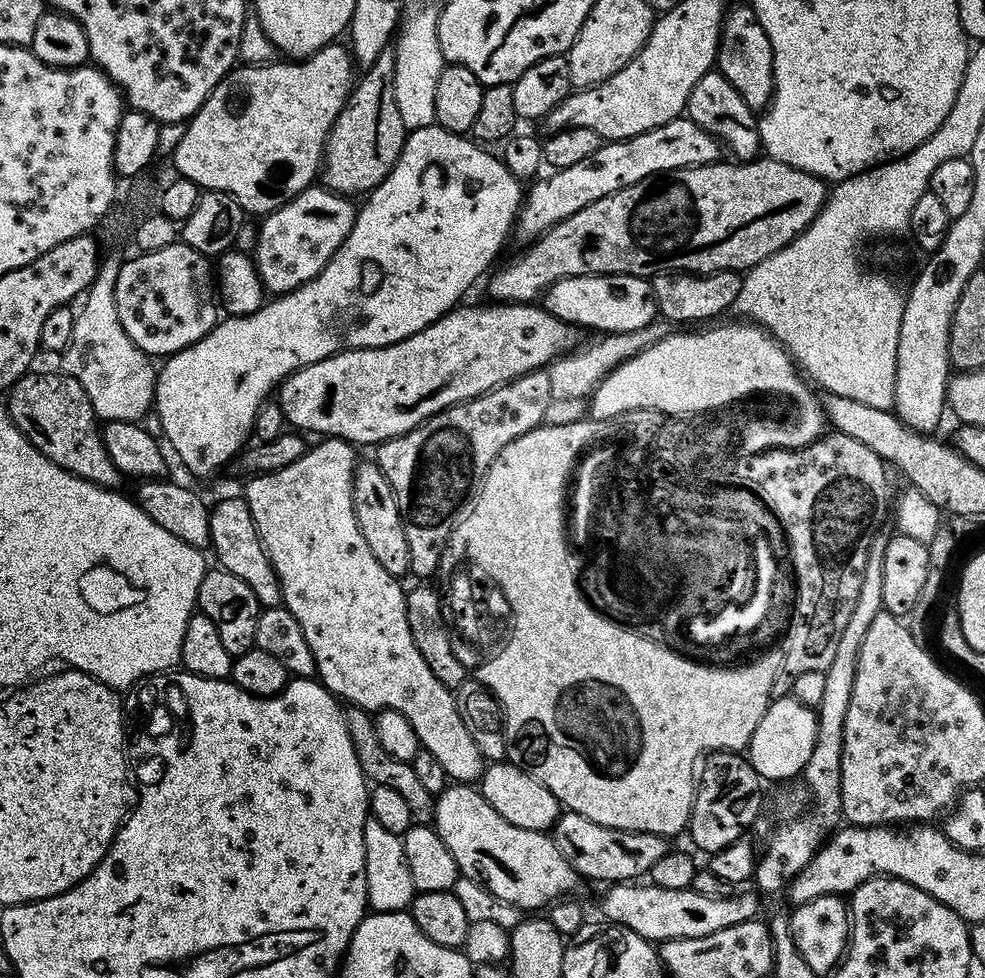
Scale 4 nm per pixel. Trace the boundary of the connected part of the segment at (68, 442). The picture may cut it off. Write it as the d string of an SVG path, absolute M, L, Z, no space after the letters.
M36 371L25 372L11 388L7 389L8 416L16 423L16 428L42 455L50 458L50 462L54 462L62 470L83 480L88 480L91 484L97 484L100 488L119 489L121 487L119 484L122 483L120 471L118 466L114 466L110 462L110 454L106 454L102 428L86 391L72 376L65 374L55 376L52 372Z

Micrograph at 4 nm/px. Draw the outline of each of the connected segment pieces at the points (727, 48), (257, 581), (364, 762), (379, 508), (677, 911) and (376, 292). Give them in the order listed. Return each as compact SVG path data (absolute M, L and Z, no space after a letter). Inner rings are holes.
M747 3L740 4L724 17L724 27L720 30L720 49L716 52L719 72L742 94L742 102L754 110L767 109L772 102L774 86L774 54L762 22L758 22L756 11Z
M243 495L228 496L211 505L210 538L211 551L216 551L215 563L242 578L242 582L254 590L254 598L258 598L261 609L281 607L284 595L280 589L280 579L260 540L258 526L254 526L254 514L250 514L250 506L244 501Z
M348 706L344 708L344 717L346 730L350 730L350 742L354 742L354 754L358 754L358 766L362 766L364 777L373 785L390 786L400 795L410 809L413 824L431 825L436 819L436 796L430 790L424 789L412 763L386 754L382 741L378 738L373 713L367 712L365 708Z
M361 463L357 467L356 475L352 477L352 497L356 500L358 526L362 530L362 538L366 538L366 546L370 546L370 554L378 558L386 574L397 578L404 578L404 575L407 577L412 571L410 542L406 542L406 526L398 510L394 490L390 482L386 482L386 474L382 474L379 464Z
M621 882L609 887L604 896L603 919L634 930L634 934L653 942L670 938L703 938L705 934L726 930L726 926L738 926L738 922L757 919L759 912L756 911L760 908L761 897L755 891L740 890L730 896L707 896L698 894L693 888L662 890L651 882L645 882L641 888L636 886L632 882Z
M437 123L425 128L411 129L405 135L404 145L394 170L390 170L388 177L377 188L367 193L365 200L368 201L364 205L362 203L359 205L356 221L350 230L350 234L344 239L342 246L338 246L338 250L332 255L330 262L326 262L326 266L313 280L298 286L293 292L285 292L269 299L254 314L228 316L221 319L215 328L209 330L208 335L203 340L198 340L188 348L168 356L161 363L164 365L159 365L156 377L154 412L160 415L160 428L164 431L165 436L163 436L163 439L165 441L168 439L172 443L172 448L180 455L181 462L194 475L208 476L211 472L218 471L232 455L233 459L249 443L250 437L253 435L252 423L258 414L260 405L271 397L268 396L271 392L273 395L277 385L299 368L305 368L314 362L322 362L333 356L334 353L346 352L350 348L381 348L382 346L390 346L394 342L402 342L402 338L410 338L410 334L418 334L418 330L430 326L439 316L445 316L447 312L452 311L463 301L460 299L471 290L472 283L484 271L487 273L493 267L492 259L499 254L504 239L507 236L509 238L513 231L522 201L521 181L516 180L514 174L510 174L510 170L506 170L504 161L499 155L491 156L484 148L487 147L473 142L467 135L451 132L440 127Z

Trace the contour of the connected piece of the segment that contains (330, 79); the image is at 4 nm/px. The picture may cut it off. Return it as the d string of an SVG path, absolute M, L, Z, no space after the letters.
M340 42L327 44L325 48L320 48L312 56L303 57L299 62L284 62L288 64L278 64L271 62L269 64L244 64L237 66L214 86L212 93L204 99L200 109L192 115L192 119L183 125L184 133L180 136L180 141L176 144L176 153L172 160L176 163L176 168L183 179L194 182L202 190L209 192L225 192L230 194L243 206L245 213L260 212L267 214L278 210L286 202L290 202L300 192L306 188L313 187L315 178L322 168L322 157L324 154L324 142L328 138L328 132L332 128L333 122L338 118L338 114L343 110L344 104L348 100L348 94L354 87L354 61L350 55L349 49L340 45Z

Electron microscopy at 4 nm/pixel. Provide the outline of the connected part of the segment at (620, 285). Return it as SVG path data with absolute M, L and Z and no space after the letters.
M571 276L554 282L542 297L542 306L554 318L564 324L575 324L577 329L593 328L596 334L607 334L639 330L655 320L656 296L652 292L651 283L643 276Z

